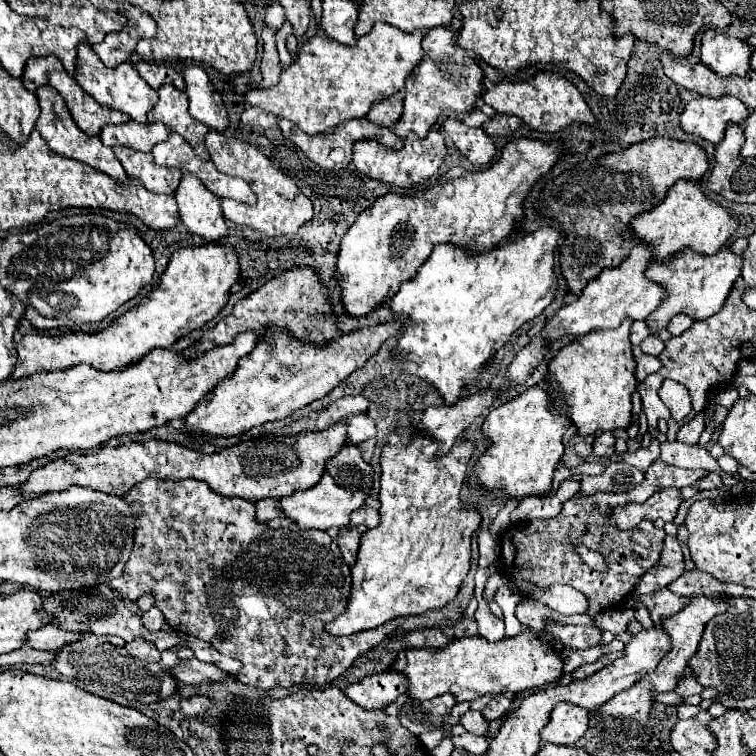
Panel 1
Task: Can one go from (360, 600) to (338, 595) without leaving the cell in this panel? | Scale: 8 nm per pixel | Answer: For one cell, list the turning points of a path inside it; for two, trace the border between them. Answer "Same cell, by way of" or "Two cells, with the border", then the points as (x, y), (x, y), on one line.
Two cells, with the border (351, 570), (352, 593), (350, 594), (349, 606), (346, 606), (346, 611), (340, 617), (334, 618), (334, 621), (330, 622)

